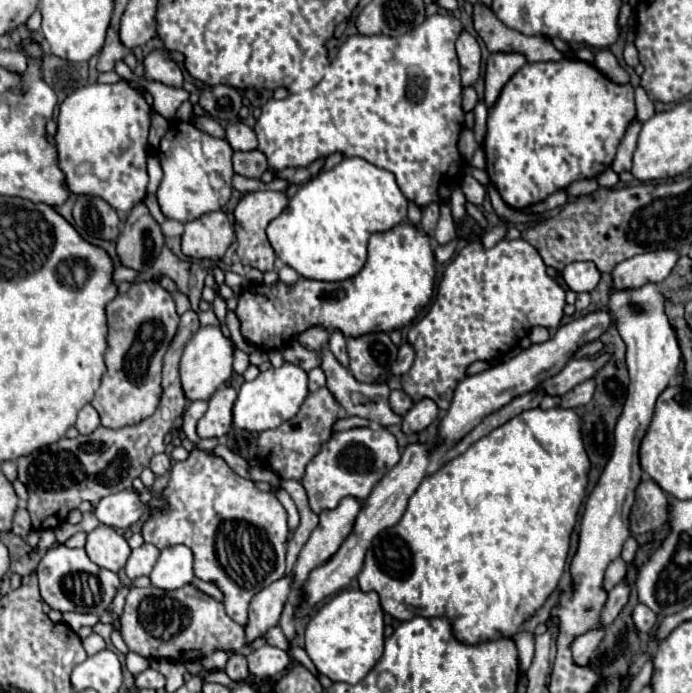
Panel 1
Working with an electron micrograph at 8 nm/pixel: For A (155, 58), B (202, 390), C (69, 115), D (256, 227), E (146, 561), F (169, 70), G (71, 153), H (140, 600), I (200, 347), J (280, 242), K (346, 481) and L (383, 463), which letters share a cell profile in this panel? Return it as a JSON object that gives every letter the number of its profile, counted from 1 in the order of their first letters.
{"A":1,"B":2,"C":3,"D":4,"E":5,"F":1,"G":3,"H":6,"I":2,"J":7,"K":8,"L":8}

